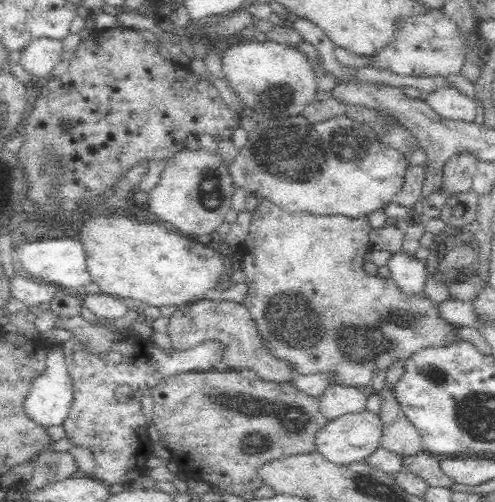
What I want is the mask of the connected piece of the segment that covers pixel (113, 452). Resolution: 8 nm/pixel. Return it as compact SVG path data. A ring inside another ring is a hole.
M129 334L115 339L105 354L89 349L73 335L58 344L61 347L73 379L73 402L67 418L62 422L71 444L67 450L77 461L79 475L96 478L109 486L128 485L145 474L146 461L153 455L156 439L152 425L147 422L143 406L138 399L162 379L191 371L211 371L223 367L226 347L217 339L205 339L187 350L165 350L157 346L151 337ZM125 384L133 389L129 403L121 403L115 397L115 388Z

